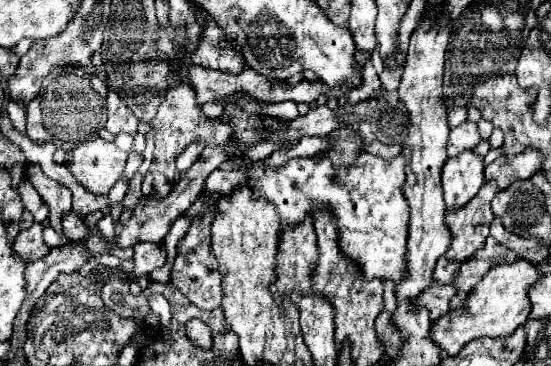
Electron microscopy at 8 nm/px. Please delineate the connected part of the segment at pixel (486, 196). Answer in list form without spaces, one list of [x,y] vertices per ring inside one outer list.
[[[487,182],[471,202],[447,212],[445,224],[451,232],[451,248],[445,258],[451,262],[465,262],[481,250],[489,236],[489,224],[495,218],[491,212],[491,200],[497,192],[499,188],[493,182]]]

